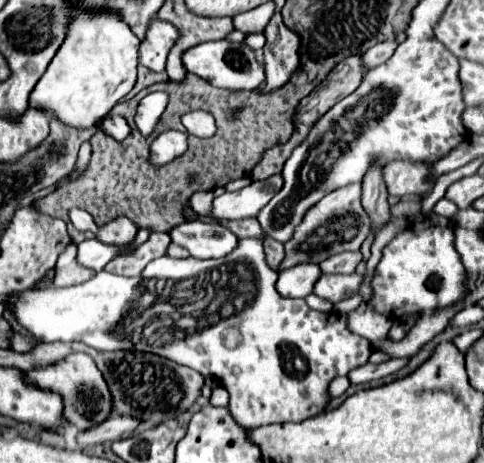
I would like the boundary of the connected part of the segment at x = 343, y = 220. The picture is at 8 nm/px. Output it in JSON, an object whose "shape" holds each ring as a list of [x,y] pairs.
{"shape":[[[354,182],[326,194],[318,204],[314,204],[312,210],[308,210],[308,214],[304,216],[304,222],[300,222],[300,228],[296,228],[294,238],[284,244],[286,258],[280,264],[280,270],[300,262],[320,264],[324,258],[332,254],[338,254],[344,250],[358,250],[364,238],[372,230],[372,218],[362,206],[360,196],[362,196],[362,184]]]}

